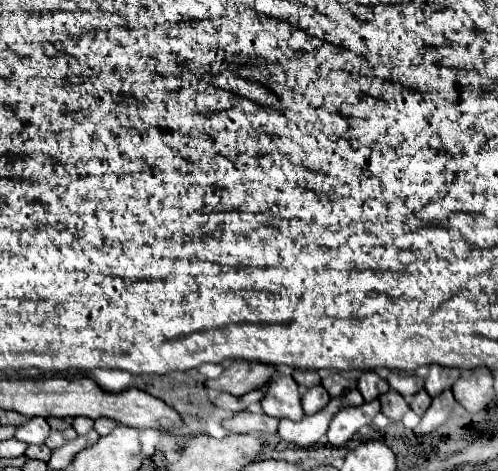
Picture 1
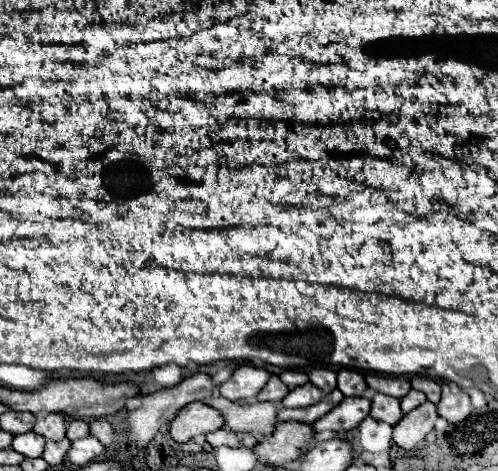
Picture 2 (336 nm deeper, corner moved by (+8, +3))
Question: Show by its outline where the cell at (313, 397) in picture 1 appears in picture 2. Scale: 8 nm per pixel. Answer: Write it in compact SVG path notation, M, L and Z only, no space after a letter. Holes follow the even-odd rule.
M312 382L300 386L300 388L294 388L288 392L288 396L284 398L282 406L284 408L304 408L304 406L310 406L310 404L316 404L322 400L322 392L320 388L316 388Z

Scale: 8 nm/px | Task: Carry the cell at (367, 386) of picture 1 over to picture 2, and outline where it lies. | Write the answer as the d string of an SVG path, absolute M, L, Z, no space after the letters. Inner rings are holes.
M342 368L338 372L338 390L344 396L362 396L366 390L366 380L360 372L352 370L352 368Z

